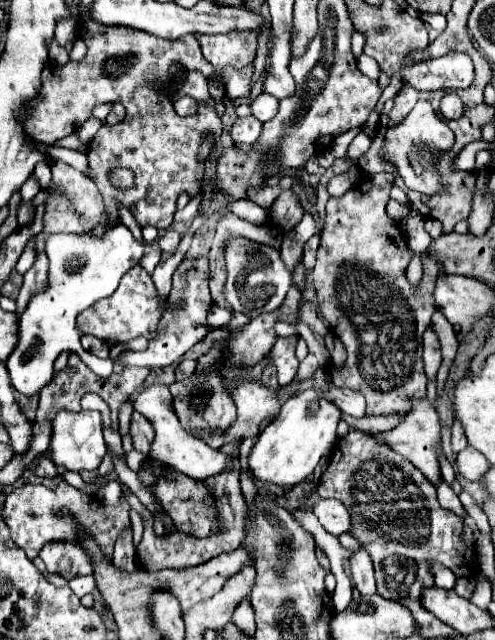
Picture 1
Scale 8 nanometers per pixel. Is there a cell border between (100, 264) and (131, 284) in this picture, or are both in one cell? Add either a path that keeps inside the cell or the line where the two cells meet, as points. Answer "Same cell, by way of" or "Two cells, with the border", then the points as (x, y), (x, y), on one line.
Two cells, with the border (93, 307), (98, 301), (110, 298), (110, 295), (117, 291), (122, 277), (127, 275), (132, 267), (137, 267), (140, 264)

